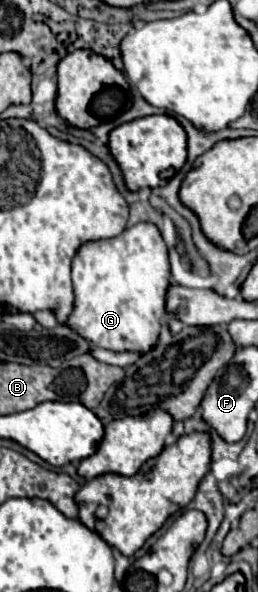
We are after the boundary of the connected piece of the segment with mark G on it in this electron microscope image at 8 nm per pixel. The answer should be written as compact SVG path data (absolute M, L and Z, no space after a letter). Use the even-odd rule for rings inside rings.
M135 223L127 227L119 237L111 237L107 241L87 241L87 245L79 247L79 253L75 253L71 263L71 281L73 281L73 311L67 317L65 325L79 333L85 341L89 341L93 347L109 349L109 351L133 351L133 353L149 353L159 343L161 333L161 317L165 315L165 295L169 289L169 253L163 235L153 223ZM155 269L155 279L143 279L143 281L155 281L153 285L129 285L127 273L133 275L149 275Z

